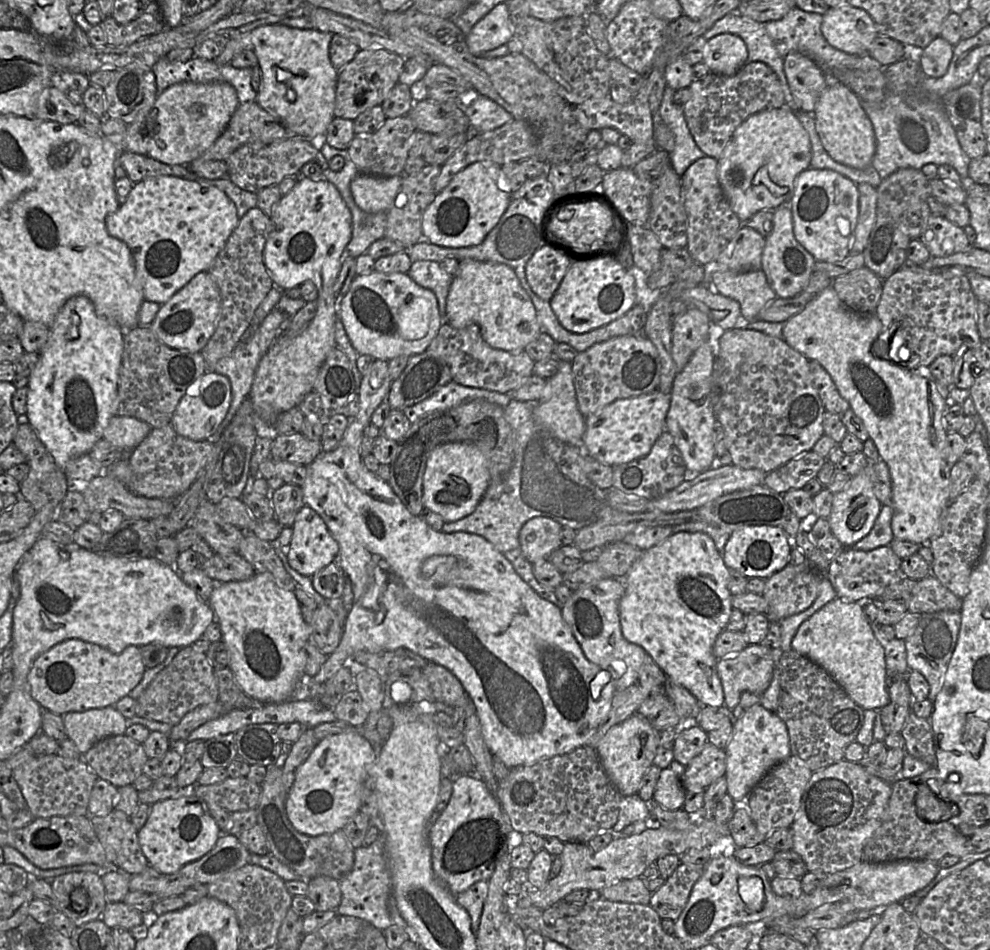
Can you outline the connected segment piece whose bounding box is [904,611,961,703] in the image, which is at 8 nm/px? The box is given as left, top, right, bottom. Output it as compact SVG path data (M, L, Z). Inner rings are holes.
M939 611L923 614L915 632L906 638L907 664L920 671L929 683L928 699L933 703L944 684L945 673L956 647L961 625L961 612Z

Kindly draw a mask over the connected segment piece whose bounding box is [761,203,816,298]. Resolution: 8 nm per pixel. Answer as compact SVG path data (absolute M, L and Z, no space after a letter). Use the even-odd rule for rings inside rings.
M789 203L776 208L773 212L773 228L766 237L762 253L761 269L777 297L792 298L800 294L814 271L815 262L814 257L794 237L792 212Z

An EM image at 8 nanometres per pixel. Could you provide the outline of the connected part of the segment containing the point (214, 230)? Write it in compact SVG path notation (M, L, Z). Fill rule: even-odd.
M155 176L134 183L125 203L120 204L120 207L116 212L106 216L105 224L108 233L113 237L122 240L131 250L144 299L154 301L162 305L167 302L178 290L185 286L195 275L202 271L209 271L212 263L218 256L219 252L226 245L226 242L234 229L237 227L239 220L235 203L217 187L201 185L196 181L190 181L175 176Z

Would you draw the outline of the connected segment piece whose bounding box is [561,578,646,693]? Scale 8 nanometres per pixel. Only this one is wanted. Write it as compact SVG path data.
M606 578L573 591L561 608L563 619L570 626L585 657L613 676L616 693L638 682L646 657L646 651L641 646L628 642L622 635L619 603L624 593L622 579Z

